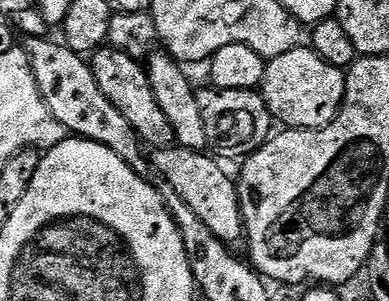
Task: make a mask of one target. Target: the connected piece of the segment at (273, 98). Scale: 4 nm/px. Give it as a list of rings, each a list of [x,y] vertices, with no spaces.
[[[298,45],[278,57],[267,60],[262,94],[268,111],[273,120],[284,122],[283,126],[288,129],[299,129],[301,127],[325,127],[334,121],[336,114],[344,105],[344,95],[348,92],[348,80],[341,68],[330,65],[320,54],[312,50],[311,46]]]

